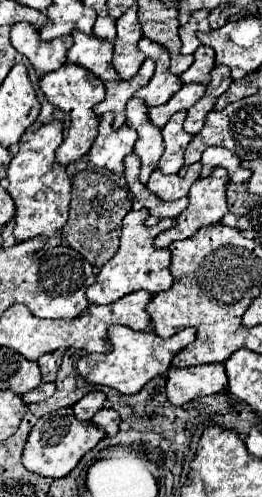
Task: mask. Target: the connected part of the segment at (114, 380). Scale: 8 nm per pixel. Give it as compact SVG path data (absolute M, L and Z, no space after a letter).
M111 326L109 340L113 344L113 350L109 354L83 356L77 364L77 370L91 384L109 386L119 390L121 394L137 394L151 378L161 376L169 370L173 356L181 352L187 344L191 344L195 340L195 334L195 328L185 328L171 338L161 338L155 332L135 332L127 326Z

